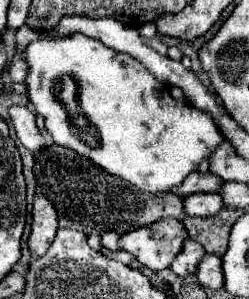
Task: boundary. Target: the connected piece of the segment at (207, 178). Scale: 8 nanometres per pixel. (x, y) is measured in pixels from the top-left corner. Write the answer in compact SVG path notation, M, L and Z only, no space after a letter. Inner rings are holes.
M194 171L186 177L186 181L180 185L180 189L172 189L172 193L184 197L188 193L214 193L224 185L224 179L214 173L200 173Z

